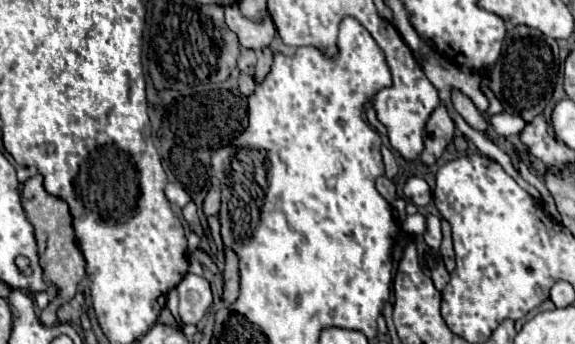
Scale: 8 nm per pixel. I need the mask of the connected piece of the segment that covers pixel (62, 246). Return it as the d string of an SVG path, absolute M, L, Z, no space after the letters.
M33 175L31 179L27 179L23 183L21 203L23 203L23 209L29 217L29 223L33 225L43 275L45 275L45 279L55 279L55 297L41 311L41 323L53 325L57 321L57 309L63 303L73 299L79 281L85 277L85 261L79 253L79 249L73 245L73 229L71 229L71 217L69 217L67 203L57 199L57 197L51 197L43 189L43 177L41 175Z

